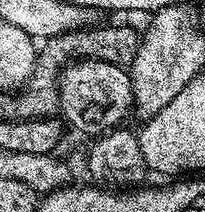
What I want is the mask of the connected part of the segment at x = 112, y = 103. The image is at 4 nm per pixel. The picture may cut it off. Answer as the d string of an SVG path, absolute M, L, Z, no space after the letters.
M75 60L65 65L58 79L60 111L73 128L81 132L104 134L120 125L133 106L133 85L122 65L102 60Z

